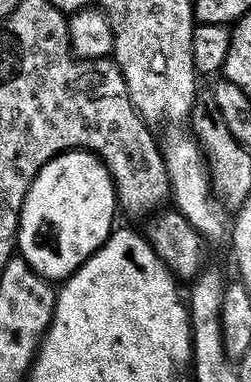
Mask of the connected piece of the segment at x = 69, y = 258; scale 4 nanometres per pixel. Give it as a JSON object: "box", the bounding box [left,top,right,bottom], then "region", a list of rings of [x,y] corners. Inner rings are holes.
{"box":[18,151,121,283],"region":[[[76,151],[55,157],[44,167],[27,192],[23,214],[19,220],[18,252],[31,264],[35,273],[52,283],[63,283],[75,276],[95,254],[111,240],[115,229],[115,212],[121,209],[121,193],[115,190],[116,178],[94,153]]]}

